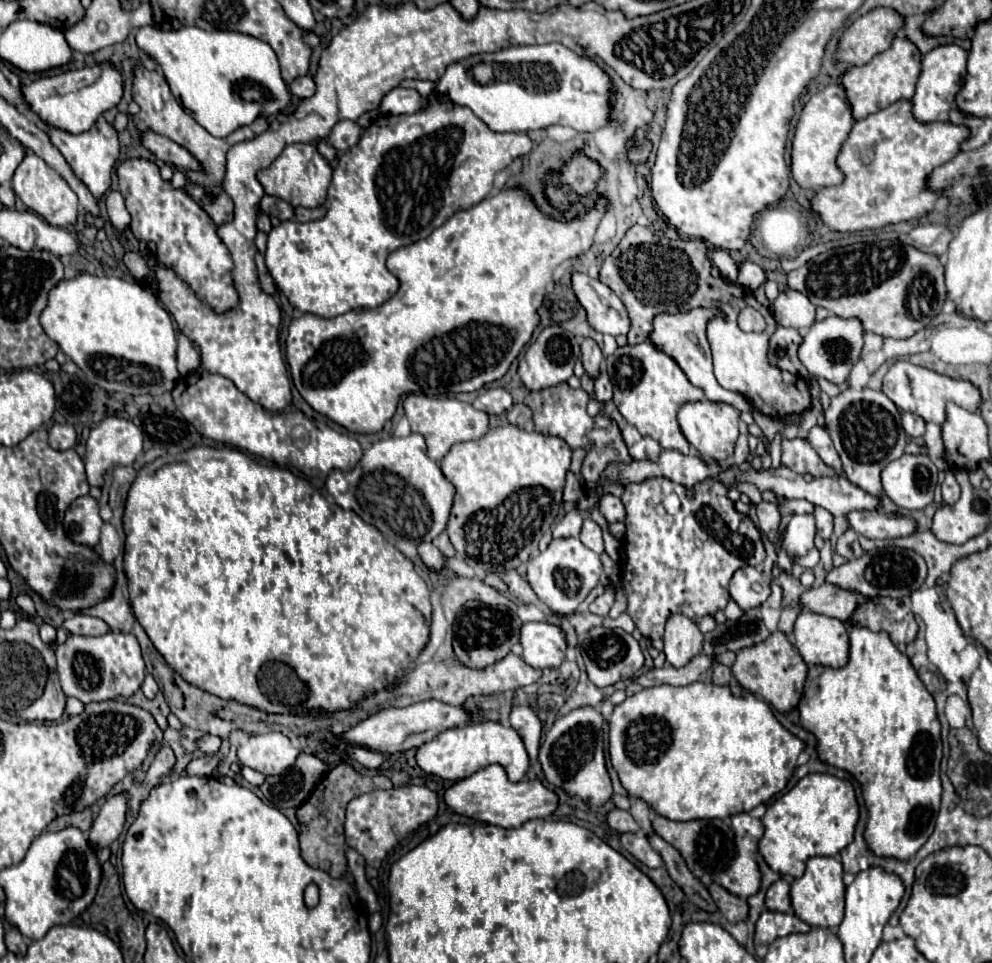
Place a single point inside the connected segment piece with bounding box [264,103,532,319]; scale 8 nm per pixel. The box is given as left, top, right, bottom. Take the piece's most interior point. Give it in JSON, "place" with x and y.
{"place":[409,173]}

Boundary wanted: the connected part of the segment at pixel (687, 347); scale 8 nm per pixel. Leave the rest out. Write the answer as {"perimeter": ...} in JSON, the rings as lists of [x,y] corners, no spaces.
{"perimeter":[[[694,309],[690,313],[676,313],[676,315],[658,315],[654,319],[654,331],[650,335],[650,341],[658,349],[666,351],[682,367],[688,381],[692,385],[700,387],[710,401],[728,403],[728,405],[736,407],[738,411],[752,411],[752,405],[748,403],[748,399],[744,395],[728,391],[728,389],[720,387],[720,383],[716,381],[716,377],[712,373],[712,355],[710,355],[710,347],[706,341],[706,323],[708,323],[708,309]]]}

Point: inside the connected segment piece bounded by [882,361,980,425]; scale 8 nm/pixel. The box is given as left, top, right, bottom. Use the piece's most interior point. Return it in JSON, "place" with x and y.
{"place":[911,388]}

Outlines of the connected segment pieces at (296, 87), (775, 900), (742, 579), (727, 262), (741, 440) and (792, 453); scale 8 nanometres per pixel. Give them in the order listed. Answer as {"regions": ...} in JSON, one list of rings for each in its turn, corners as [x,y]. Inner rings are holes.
{"regions":[[[[304,75],[304,77],[298,77],[290,83],[290,91],[292,95],[296,95],[298,99],[308,99],[316,93],[316,85],[314,85],[314,79],[310,75]]],[[[778,879],[766,893],[766,909],[770,911],[782,911],[790,913],[792,903],[790,903],[790,883],[786,879]]],[[[742,567],[734,573],[730,581],[730,597],[740,605],[740,609],[756,609],[770,597],[770,585],[764,581],[756,567]]],[[[714,251],[712,255],[714,265],[720,269],[720,275],[732,283],[736,283],[738,279],[738,271],[736,271],[736,261],[726,253],[726,251]]],[[[742,429],[740,431],[740,437],[736,441],[736,451],[734,451],[734,461],[736,463],[744,463],[746,457],[748,457],[748,441],[746,441],[746,435],[748,435],[748,431]]],[[[786,437],[782,439],[782,465],[788,467],[788,469],[792,469],[792,471],[796,471],[796,473],[800,473],[800,475],[804,475],[804,473],[810,473],[812,477],[832,477],[832,475],[836,475],[834,469],[830,469],[816,455],[814,447],[806,439],[786,439]]]]}

